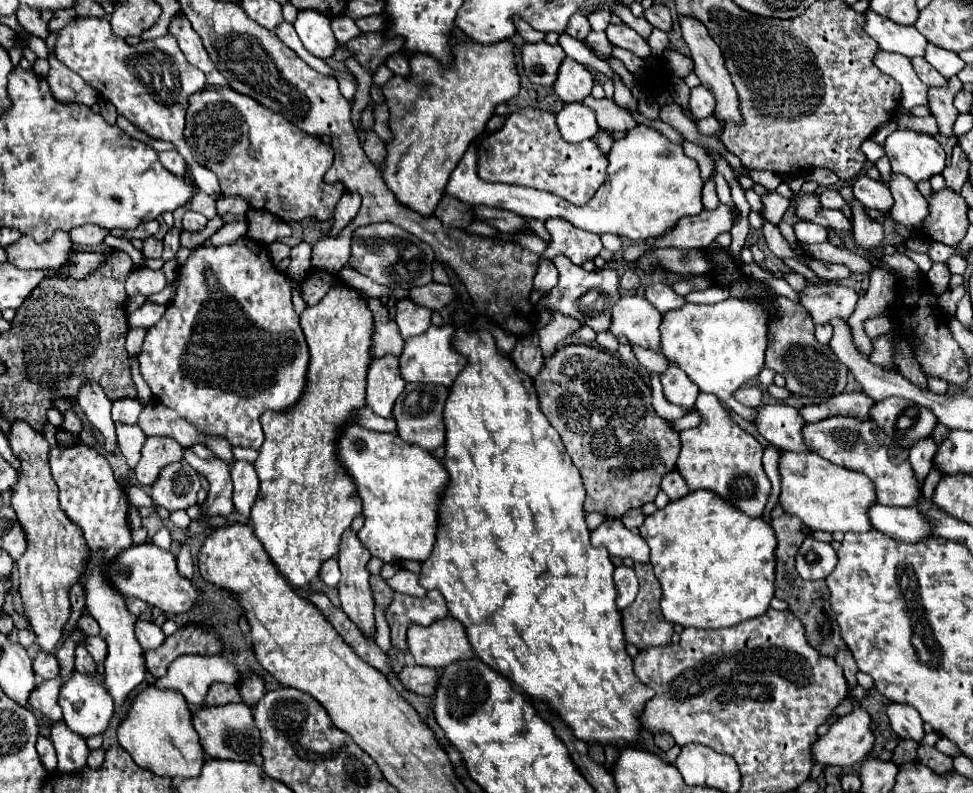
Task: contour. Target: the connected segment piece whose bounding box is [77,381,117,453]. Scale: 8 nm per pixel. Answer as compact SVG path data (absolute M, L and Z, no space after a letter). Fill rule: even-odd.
M87 381L79 393L77 393L77 403L85 411L87 419L103 433L105 437L105 449L109 453L115 451L117 447L117 437L115 437L115 423L111 419L111 401L107 399L103 387L95 381Z

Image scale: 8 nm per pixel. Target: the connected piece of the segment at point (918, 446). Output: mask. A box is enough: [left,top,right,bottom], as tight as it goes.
[909,437,937,481]

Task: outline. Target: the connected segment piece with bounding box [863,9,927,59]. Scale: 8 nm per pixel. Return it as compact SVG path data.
M867 9L863 15L865 33L869 33L869 37L873 37L881 49L889 49L891 53L899 53L909 59L925 55L927 39L915 27L897 25L895 21L889 21L871 9Z

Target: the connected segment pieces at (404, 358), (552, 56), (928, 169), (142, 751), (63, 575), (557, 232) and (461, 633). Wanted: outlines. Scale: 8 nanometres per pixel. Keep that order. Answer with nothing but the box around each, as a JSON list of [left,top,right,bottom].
[[399,325,467,385],[521,41,565,85],[885,129,945,183],[117,689,205,777],[7,421,89,653],[547,219,603,265],[407,615,473,669]]

